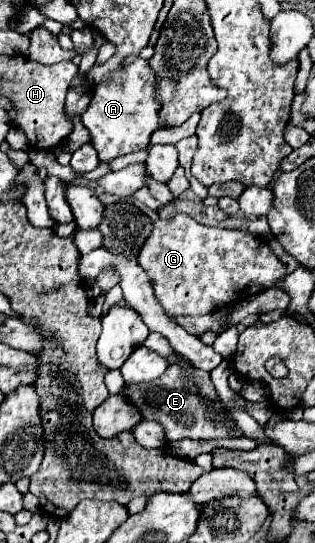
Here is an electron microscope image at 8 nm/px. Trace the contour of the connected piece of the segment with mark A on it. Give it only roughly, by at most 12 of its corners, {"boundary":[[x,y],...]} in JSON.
{"boundary":[[127,58],[95,86],[81,120],[101,162],[145,150],[155,74]]}

